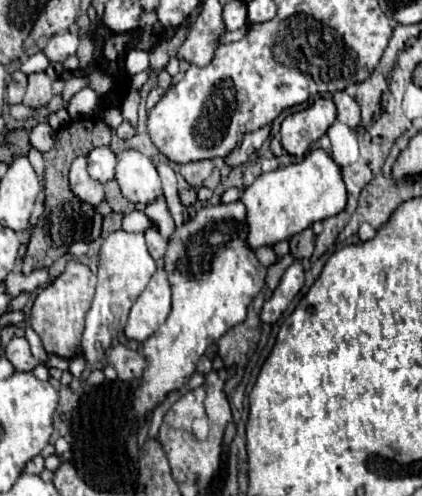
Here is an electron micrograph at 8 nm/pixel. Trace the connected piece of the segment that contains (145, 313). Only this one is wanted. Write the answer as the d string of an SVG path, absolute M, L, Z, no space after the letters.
M162 268L156 270L148 288L140 294L134 308L130 310L124 334L132 340L146 340L166 320L170 312L170 284Z

